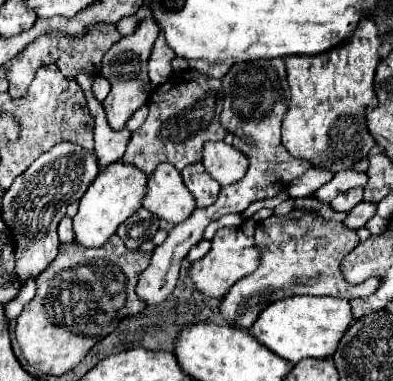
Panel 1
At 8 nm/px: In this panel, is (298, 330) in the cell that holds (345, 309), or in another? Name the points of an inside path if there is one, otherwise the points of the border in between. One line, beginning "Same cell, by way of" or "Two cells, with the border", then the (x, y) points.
Same cell, by way of (324, 322), (312, 326)

